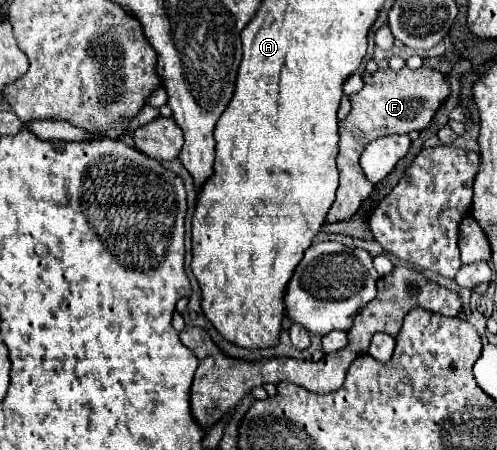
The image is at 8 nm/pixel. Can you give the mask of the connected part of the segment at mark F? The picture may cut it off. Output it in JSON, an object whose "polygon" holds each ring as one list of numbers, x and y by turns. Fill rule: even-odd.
{"polygon":[[408,67,400,71,378,69,372,75,362,73,362,79,364,79,362,91,350,97,352,101,350,115,344,121,340,121,340,147,338,147,338,161,336,161,340,171,340,187,336,193,336,201,332,203,326,215,326,221,330,223,350,219,374,189,374,183,368,181,368,177,364,175,358,163,364,147,382,135,390,135,390,133,406,135,410,131,422,131,424,127,428,127,436,109,450,93,446,77,440,71,426,69,426,67,420,67,416,71,410,71]]}

